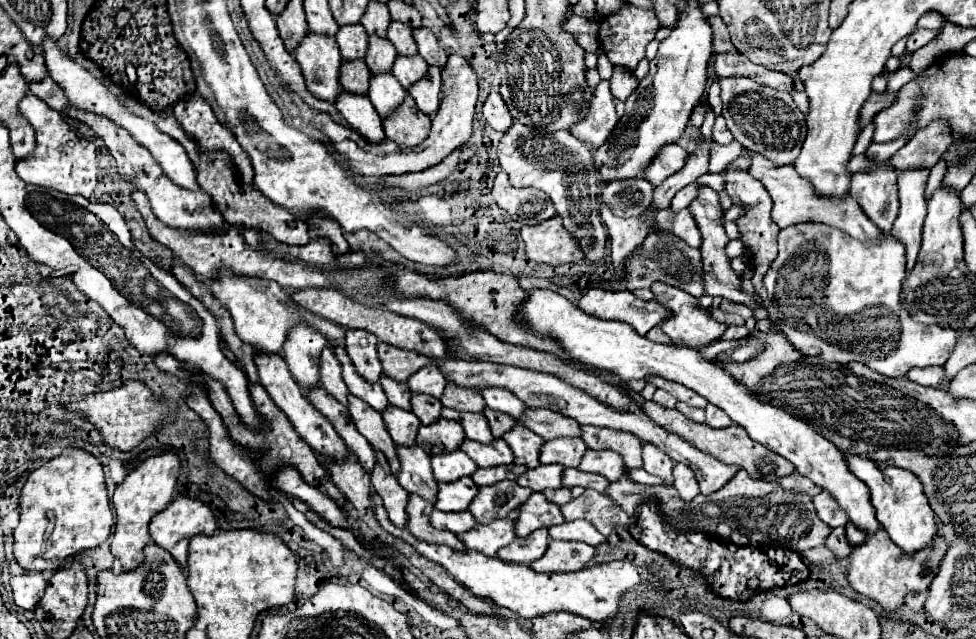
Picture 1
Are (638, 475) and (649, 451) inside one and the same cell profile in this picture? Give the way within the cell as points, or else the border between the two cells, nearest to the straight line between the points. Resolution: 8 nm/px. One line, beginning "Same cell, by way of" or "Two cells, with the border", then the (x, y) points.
Two cells, with the border (642, 468), (644, 468), (646, 472), (650, 473), (650, 475), (658, 476), (667, 481), (668, 483), (673, 483)

